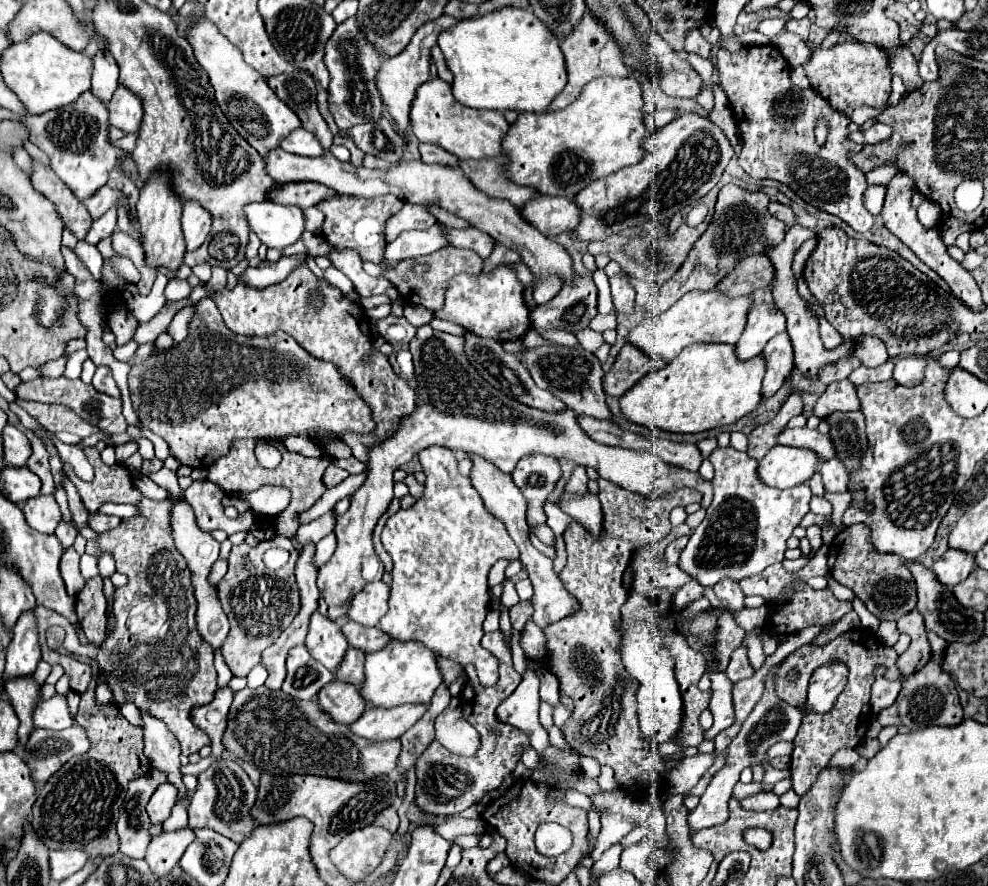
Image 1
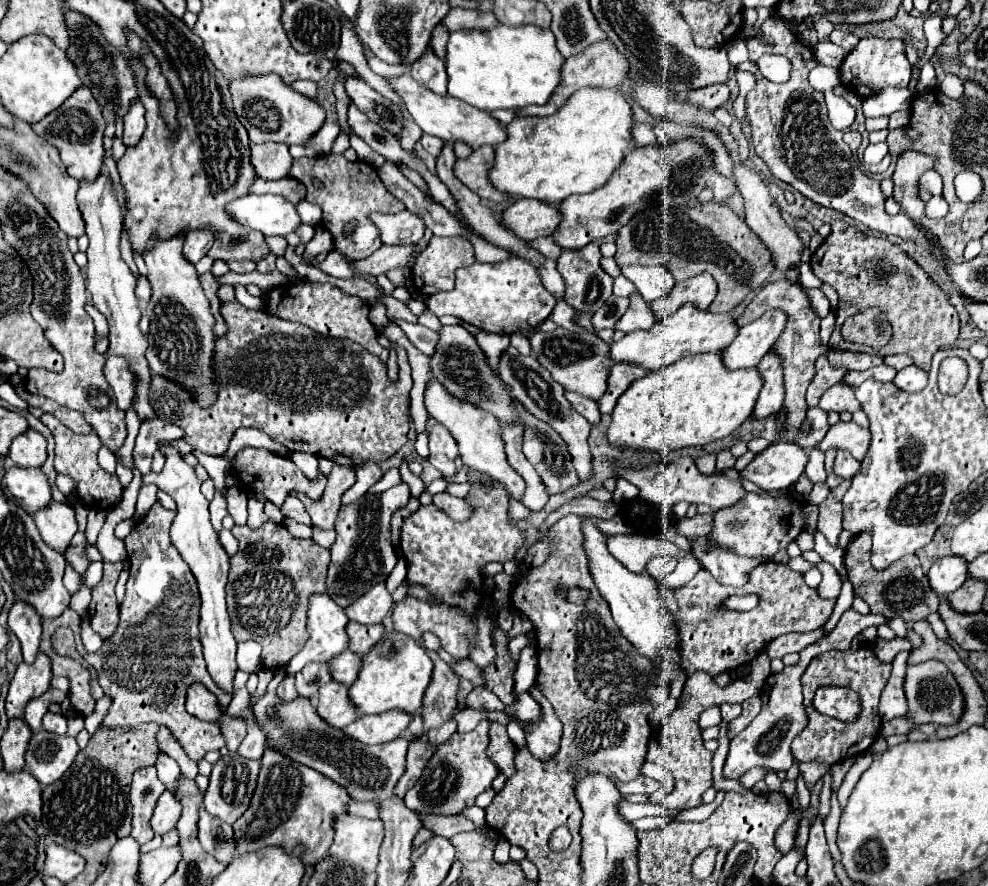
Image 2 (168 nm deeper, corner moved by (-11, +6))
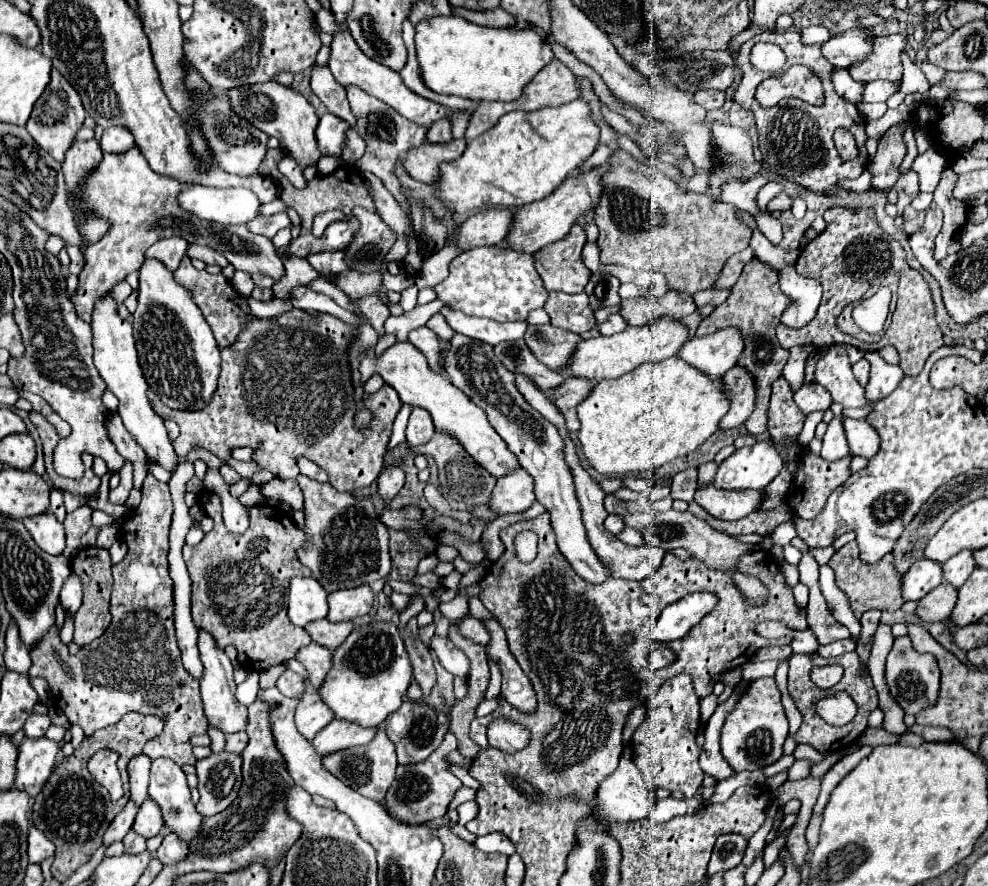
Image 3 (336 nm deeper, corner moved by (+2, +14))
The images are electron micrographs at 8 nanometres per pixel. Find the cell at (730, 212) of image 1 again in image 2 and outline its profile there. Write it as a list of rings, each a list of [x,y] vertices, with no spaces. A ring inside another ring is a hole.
[[[698,274],[690,280],[684,280],[672,288],[666,298],[660,298],[650,304],[656,320],[662,320],[674,314],[682,304],[694,304],[698,310],[706,310],[716,296],[716,282],[710,280],[710,274]]]

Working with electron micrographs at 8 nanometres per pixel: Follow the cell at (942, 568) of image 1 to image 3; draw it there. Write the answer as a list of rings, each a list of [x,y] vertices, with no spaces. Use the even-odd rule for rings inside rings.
[[[921,558],[903,574],[903,596],[905,600],[919,602],[925,594],[943,582],[943,564],[937,560]]]

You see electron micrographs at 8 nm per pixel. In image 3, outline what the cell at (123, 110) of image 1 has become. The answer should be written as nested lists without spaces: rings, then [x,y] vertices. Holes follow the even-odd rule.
[[[113,126],[113,128],[107,128],[103,132],[103,138],[101,138],[101,148],[105,152],[125,152],[129,150],[131,146],[135,144],[135,138],[131,134],[131,130],[127,130],[125,126]]]

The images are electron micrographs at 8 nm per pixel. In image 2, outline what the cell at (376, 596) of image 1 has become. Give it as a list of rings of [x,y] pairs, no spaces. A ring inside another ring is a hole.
[[[376,584],[366,596],[346,608],[346,616],[358,624],[380,624],[392,606],[392,596],[384,584]]]

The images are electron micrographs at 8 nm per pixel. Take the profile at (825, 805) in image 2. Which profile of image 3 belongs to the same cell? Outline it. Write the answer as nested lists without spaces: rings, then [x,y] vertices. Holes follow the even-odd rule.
[[[791,826],[790,828],[785,830],[784,833],[780,834],[778,837],[775,837],[775,839],[764,848],[763,862],[765,868],[770,867],[773,862],[775,862],[780,849],[785,846],[787,836],[792,830],[792,828],[793,827]]]

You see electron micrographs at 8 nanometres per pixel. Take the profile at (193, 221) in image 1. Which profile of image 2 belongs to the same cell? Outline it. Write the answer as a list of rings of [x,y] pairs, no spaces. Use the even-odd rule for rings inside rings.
[[[190,230],[184,238],[182,254],[186,256],[186,260],[190,260],[190,264],[196,264],[200,258],[206,256],[206,252],[210,250],[210,244],[214,244],[214,238],[210,232]]]

